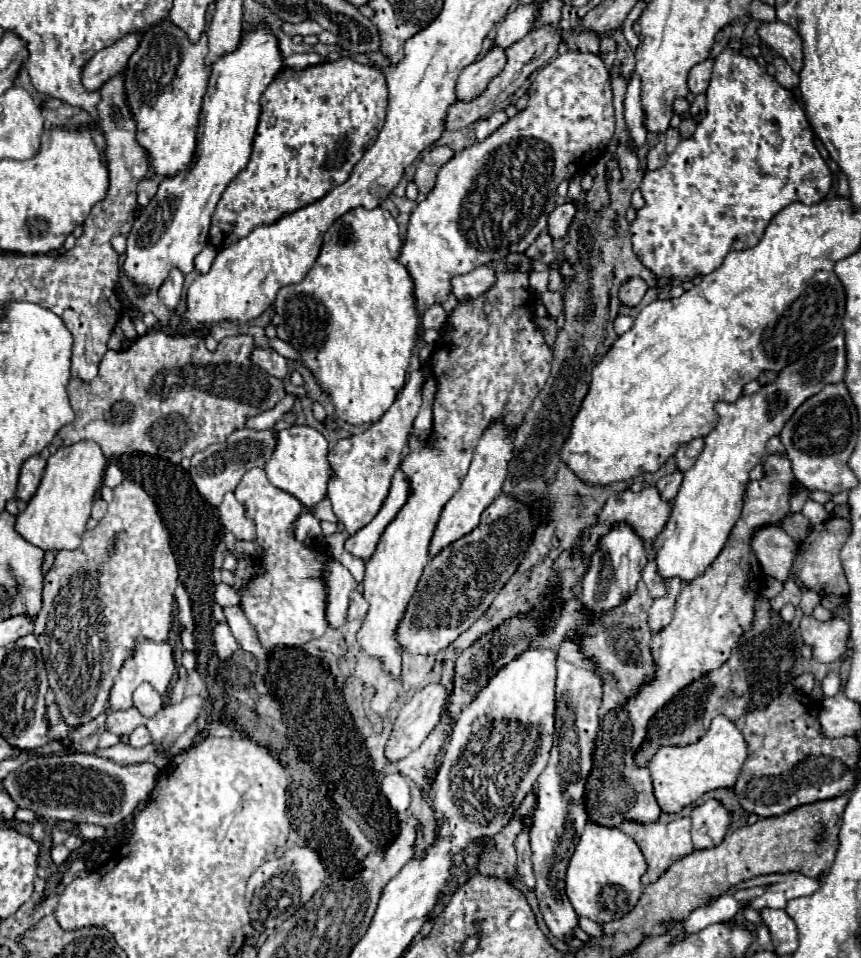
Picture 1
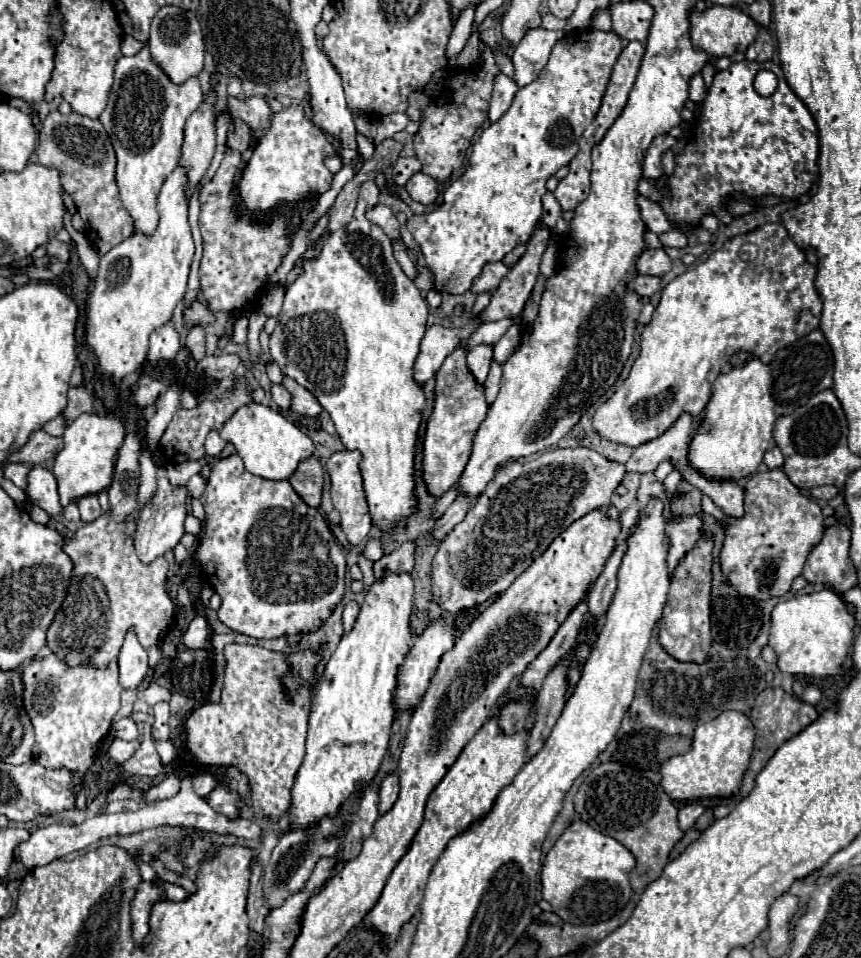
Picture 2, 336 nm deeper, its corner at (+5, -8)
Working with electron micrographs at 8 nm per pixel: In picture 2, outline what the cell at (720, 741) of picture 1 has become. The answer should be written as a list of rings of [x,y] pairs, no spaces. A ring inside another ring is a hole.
[[[721,712],[715,720],[697,726],[693,748],[687,754],[673,756],[661,766],[661,786],[675,802],[691,802],[699,798],[733,798],[739,794],[741,780],[749,768],[755,730],[743,712]]]

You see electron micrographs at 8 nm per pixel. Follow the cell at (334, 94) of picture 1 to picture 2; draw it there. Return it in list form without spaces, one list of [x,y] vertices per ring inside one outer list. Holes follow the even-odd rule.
[[[287,106],[283,112],[273,114],[271,128],[259,140],[247,162],[241,182],[239,196],[247,210],[265,212],[275,206],[293,206],[307,194],[323,194],[329,190],[333,174],[323,164],[325,158],[335,156],[335,148],[329,138],[309,120],[301,106]]]

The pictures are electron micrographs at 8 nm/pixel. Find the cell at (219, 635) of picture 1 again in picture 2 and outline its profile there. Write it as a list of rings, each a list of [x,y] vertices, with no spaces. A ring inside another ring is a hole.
[[[195,616],[191,620],[189,628],[181,636],[181,642],[187,648],[193,648],[193,650],[207,646],[207,642],[209,642],[209,624],[207,624],[205,616]]]

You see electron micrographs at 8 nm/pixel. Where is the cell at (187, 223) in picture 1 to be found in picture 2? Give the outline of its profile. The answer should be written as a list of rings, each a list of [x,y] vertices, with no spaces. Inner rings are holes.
[[[177,166],[165,180],[159,198],[159,226],[151,238],[133,234],[101,256],[95,288],[87,300],[87,346],[97,358],[97,374],[105,382],[121,382],[127,374],[139,370],[147,356],[149,336],[167,324],[175,306],[187,290],[189,266],[193,260],[193,238],[187,222],[185,170]]]

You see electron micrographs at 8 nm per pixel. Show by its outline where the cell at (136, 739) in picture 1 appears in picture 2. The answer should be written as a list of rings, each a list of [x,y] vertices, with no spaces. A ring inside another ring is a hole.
[[[121,718],[121,720],[113,722],[111,734],[121,740],[135,740],[137,738],[137,724],[131,718]]]

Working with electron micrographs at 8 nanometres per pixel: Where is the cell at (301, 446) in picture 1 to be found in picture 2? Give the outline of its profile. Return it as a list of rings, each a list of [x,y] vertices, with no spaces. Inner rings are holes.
[[[257,402],[241,406],[223,424],[219,434],[225,442],[231,442],[235,446],[237,454],[251,474],[267,480],[287,480],[295,472],[297,464],[313,454],[311,438],[307,438],[293,422],[289,422],[277,410],[271,410],[269,406]]]

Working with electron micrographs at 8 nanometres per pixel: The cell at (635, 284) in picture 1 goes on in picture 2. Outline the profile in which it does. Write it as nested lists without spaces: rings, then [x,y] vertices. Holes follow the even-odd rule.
[[[649,248],[645,250],[637,260],[639,274],[651,274],[651,276],[663,276],[671,270],[671,258],[663,248]]]

